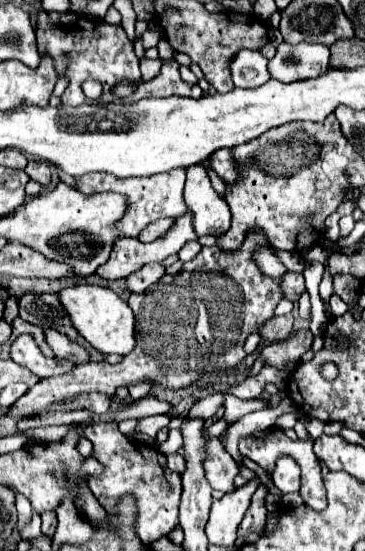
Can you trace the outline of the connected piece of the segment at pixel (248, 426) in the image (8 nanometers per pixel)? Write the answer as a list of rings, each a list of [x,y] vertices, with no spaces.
[[[285,398],[281,400],[281,404],[277,408],[267,408],[267,410],[259,410],[259,412],[253,412],[253,414],[247,414],[243,416],[239,422],[235,422],[229,432],[227,432],[227,452],[231,454],[231,458],[243,468],[243,454],[239,452],[237,444],[241,438],[245,436],[251,436],[251,434],[257,434],[257,432],[263,432],[263,430],[269,430],[275,426],[275,420],[285,414],[285,412],[295,412],[295,404],[291,402],[291,398]]]

